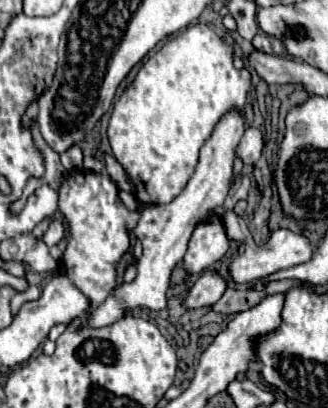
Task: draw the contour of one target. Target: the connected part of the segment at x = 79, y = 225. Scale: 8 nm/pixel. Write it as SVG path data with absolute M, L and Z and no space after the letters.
M71 171L59 189L59 211L69 225L69 241L63 251L63 271L89 299L99 305L117 285L113 261L119 261L131 247L129 233L139 223L139 211L131 211L119 199L119 189L107 173Z

